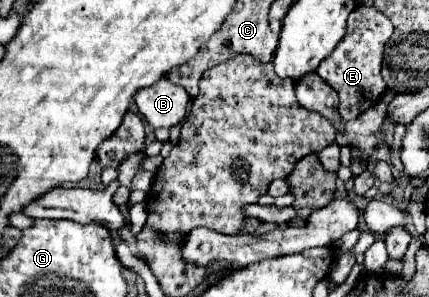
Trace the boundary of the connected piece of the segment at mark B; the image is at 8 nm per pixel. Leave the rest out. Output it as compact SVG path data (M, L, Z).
M162 76L156 84L136 94L136 106L152 128L170 128L178 124L188 110L190 96L184 88Z

